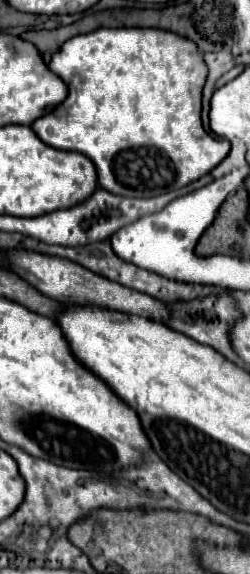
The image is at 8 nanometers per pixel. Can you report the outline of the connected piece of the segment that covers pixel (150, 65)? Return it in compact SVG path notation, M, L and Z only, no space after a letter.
M99 28L93 30L89 34L79 34L73 36L71 40L67 40L51 58L49 62L49 70L53 74L57 74L69 88L69 96L65 98L65 102L61 102L59 106L55 106L49 114L41 116L39 120L35 120L31 124L33 132L49 146L59 148L59 150L73 150L73 152L81 152L87 158L93 160L95 168L97 168L97 176L99 176L99 186L105 188L107 192L119 194L119 196L141 196L141 198L151 198L151 196L159 196L161 192L171 192L177 188L187 186L193 180L199 180L201 176L209 174L227 154L229 154L229 142L217 142L213 136L205 134L203 126L201 126L201 90L207 78L207 66L203 62L203 56L199 54L197 46L191 40L185 40L173 32L167 30L157 30L157 28Z

